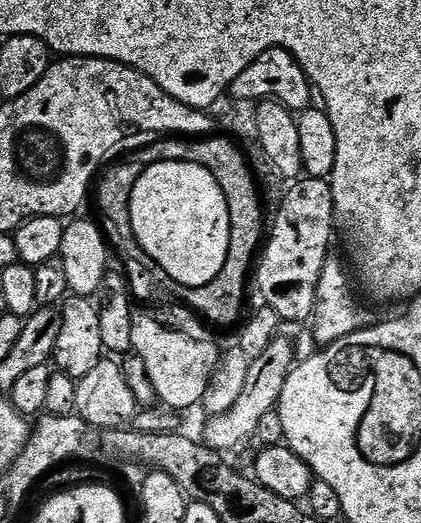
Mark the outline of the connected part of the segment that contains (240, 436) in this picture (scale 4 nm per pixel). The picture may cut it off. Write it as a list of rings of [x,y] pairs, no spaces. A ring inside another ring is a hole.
[[[282,337],[274,338],[269,347],[263,350],[262,355],[250,363],[246,385],[243,386],[238,401],[230,406],[228,412],[211,416],[207,420],[209,423],[204,427],[203,442],[221,453],[229,453],[228,451],[234,450],[235,447],[242,446],[263,425],[264,418],[271,411],[273,414],[277,410],[282,397],[282,389],[297,359],[298,354],[296,355],[290,340],[282,339]]]

